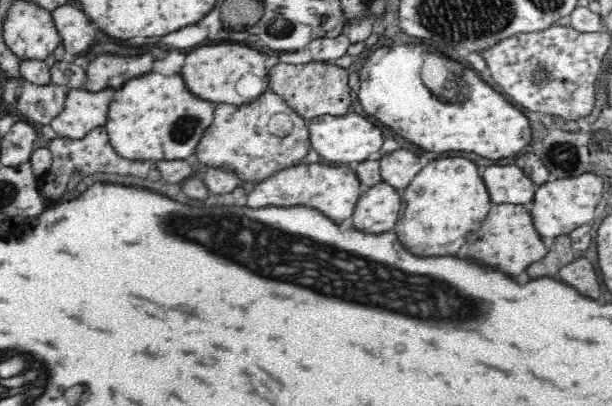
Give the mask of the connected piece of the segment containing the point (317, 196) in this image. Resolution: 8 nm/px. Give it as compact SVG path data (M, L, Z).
M321 162L302 163L286 170L276 171L271 177L255 184L247 196L247 204L251 208L265 206L305 206L319 210L321 214L341 225L351 219L358 199L363 194L359 176L352 167L342 164L339 167L326 165Z

